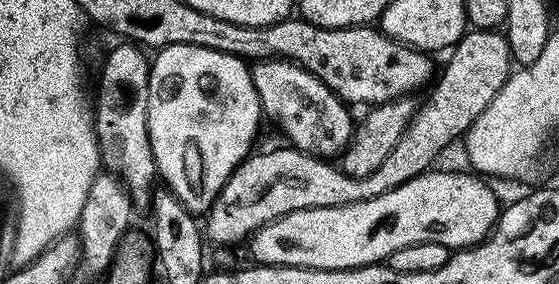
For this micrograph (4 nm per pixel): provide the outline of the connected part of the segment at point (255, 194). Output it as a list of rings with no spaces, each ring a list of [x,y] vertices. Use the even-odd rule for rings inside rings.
[[[469,29],[466,30],[465,34],[461,36],[461,39],[454,43],[451,50],[448,52],[449,60],[445,63],[445,72],[440,75],[439,78],[432,84],[429,100],[425,104],[418,106],[413,114],[413,118],[409,122],[409,126],[406,128],[405,132],[399,137],[398,143],[391,153],[387,155],[387,159],[383,161],[383,165],[380,165],[379,169],[375,170],[375,173],[371,173],[370,176],[363,177],[362,179],[353,179],[348,176],[347,173],[341,170],[340,166],[331,164],[332,162],[326,161],[324,158],[318,157],[316,155],[306,155],[304,151],[298,151],[296,147],[292,145],[284,145],[285,147],[277,147],[274,151],[269,151],[266,155],[257,155],[258,153],[250,154],[249,158],[245,159],[240,163],[235,170],[233,170],[233,175],[227,181],[227,185],[223,185],[223,189],[219,193],[219,197],[214,201],[212,209],[207,212],[207,218],[203,223],[203,235],[206,240],[209,239],[213,243],[237,243],[240,239],[248,240],[250,236],[259,230],[260,227],[266,227],[269,223],[274,223],[277,219],[282,219],[287,213],[292,211],[298,211],[299,209],[315,209],[316,207],[342,207],[348,203],[358,203],[361,199],[370,199],[371,197],[379,197],[383,193],[387,193],[391,189],[395,189],[399,185],[403,185],[407,181],[411,181],[416,175],[422,175],[425,171],[430,170],[434,166],[433,163],[441,154],[444,153],[445,147],[449,147],[453,142],[460,140],[464,136],[465,132],[468,131],[470,125],[479,117],[479,113],[483,113],[483,109],[487,109],[487,105],[491,105],[491,101],[495,97],[495,93],[499,93],[499,89],[507,82],[511,74],[511,60],[509,57],[509,46],[505,40],[504,34],[497,29]]]

